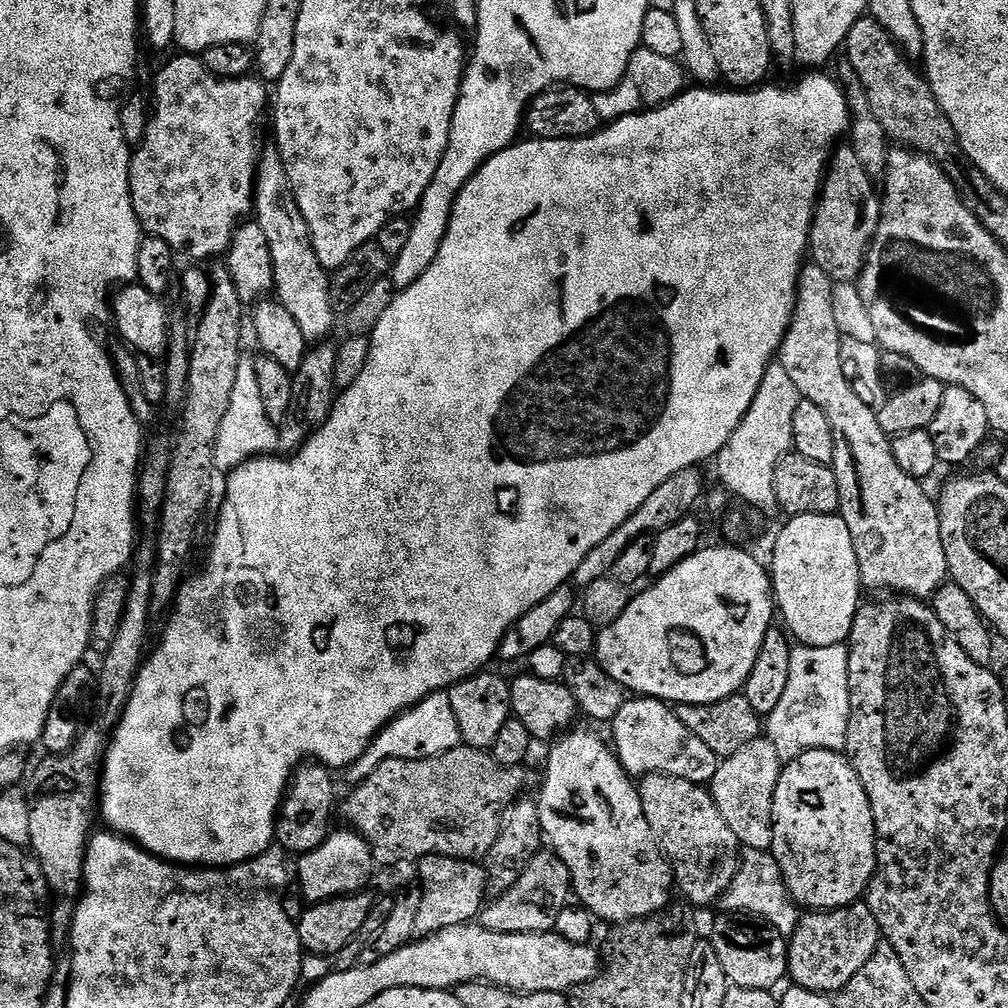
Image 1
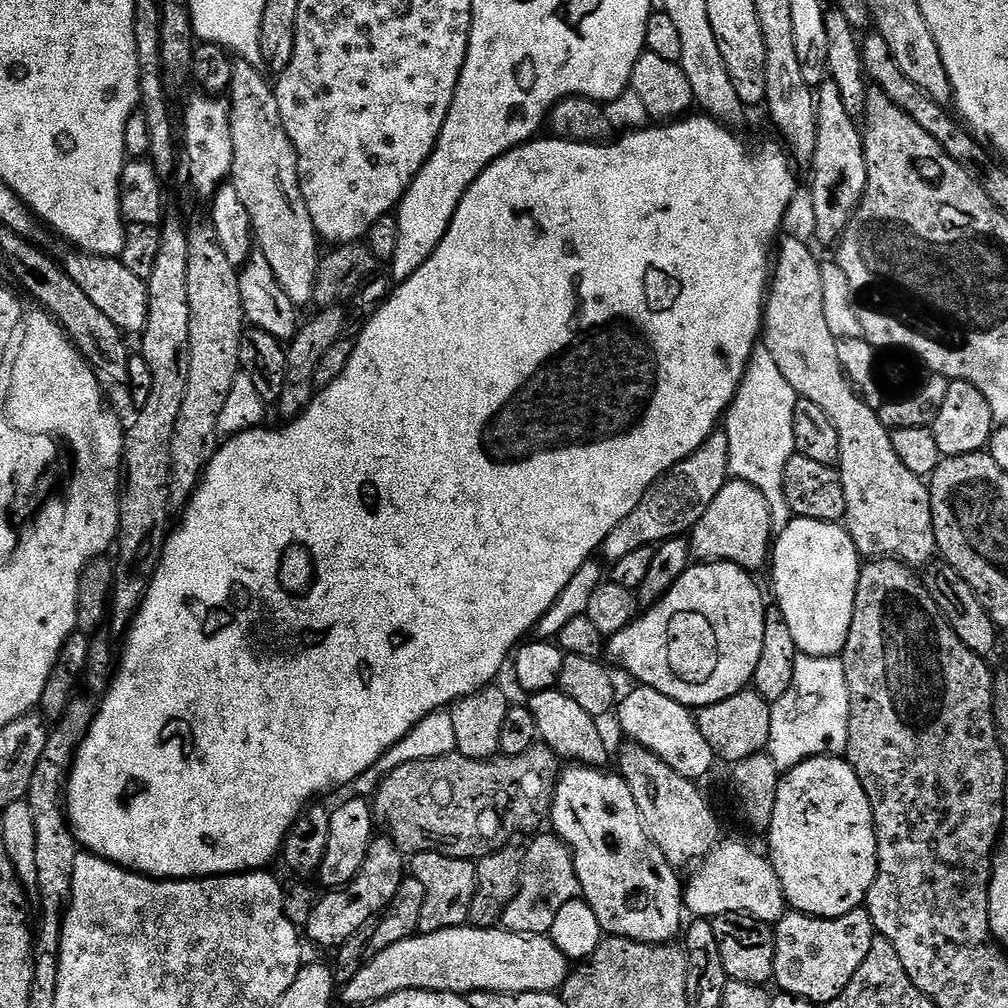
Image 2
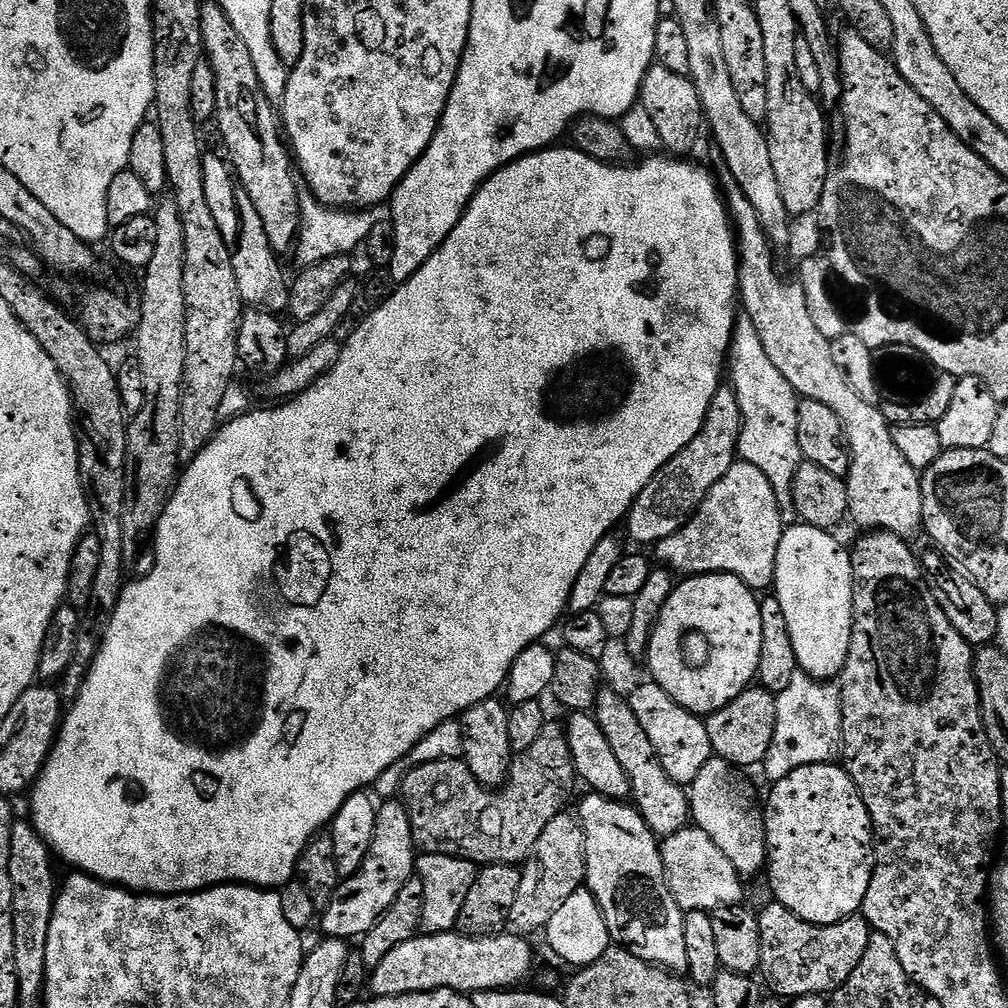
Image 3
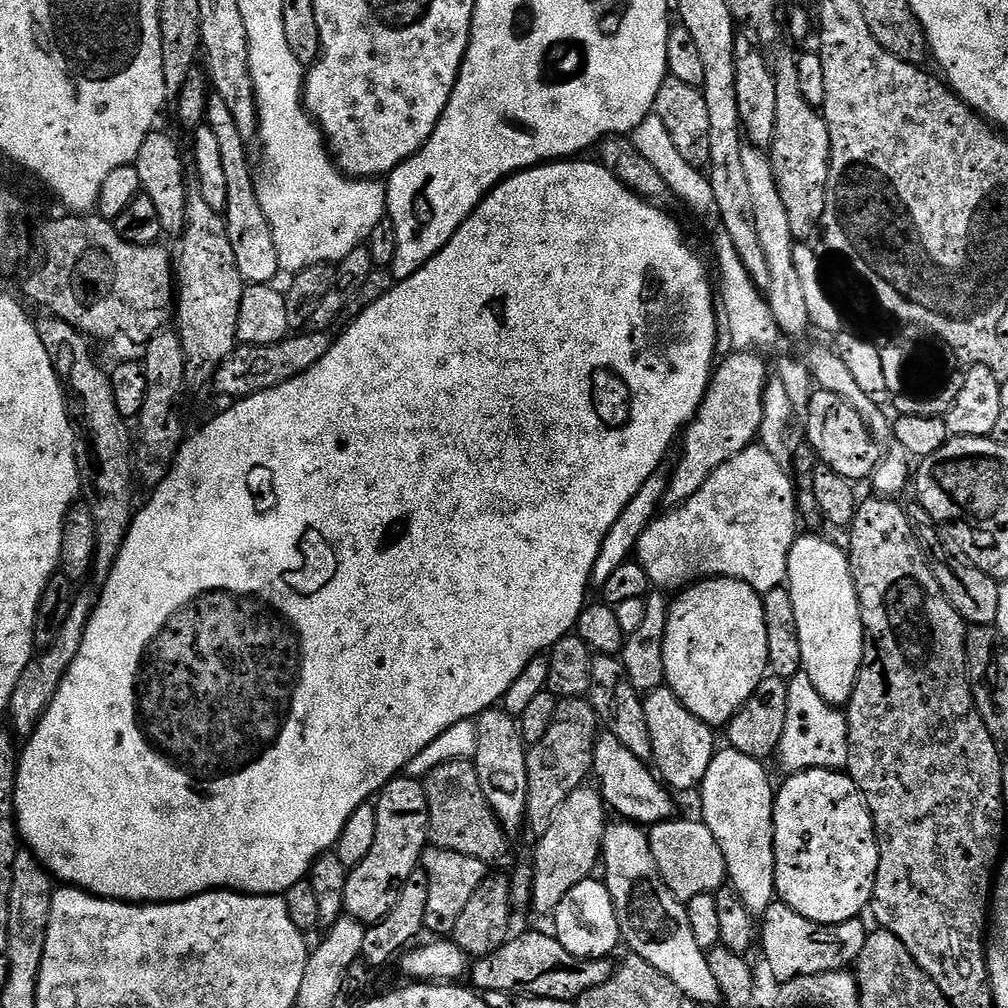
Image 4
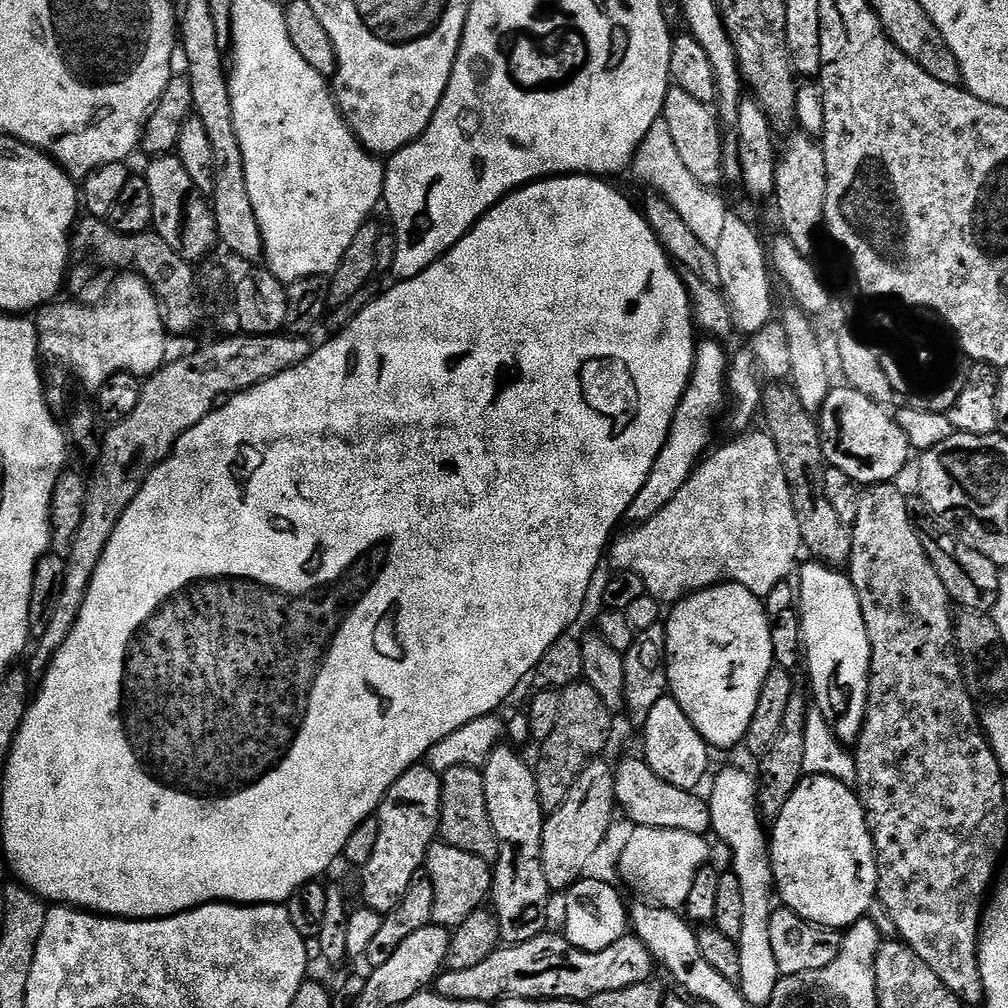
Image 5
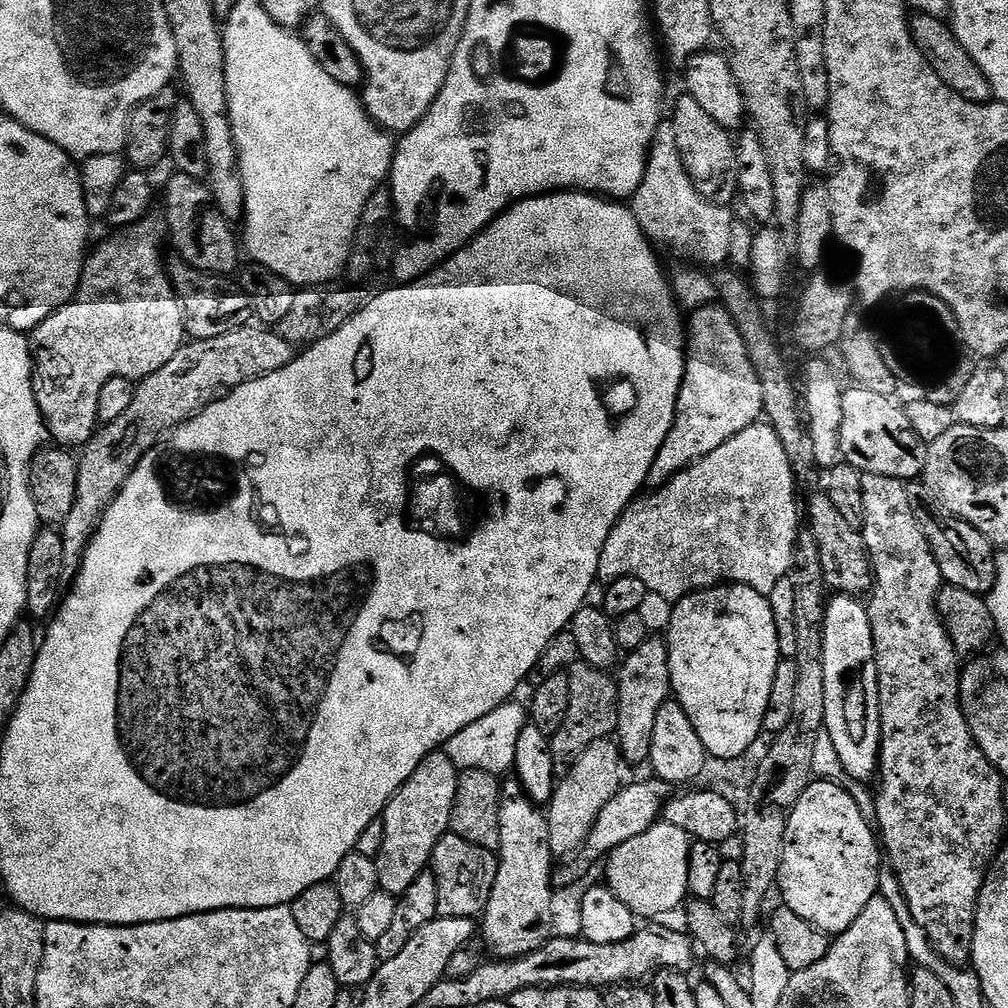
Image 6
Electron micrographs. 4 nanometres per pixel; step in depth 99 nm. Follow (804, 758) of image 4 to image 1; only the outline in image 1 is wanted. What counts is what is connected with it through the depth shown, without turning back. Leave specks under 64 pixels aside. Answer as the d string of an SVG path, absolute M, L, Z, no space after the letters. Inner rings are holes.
M800 644L790 654L790 678L778 707L766 718L766 738L774 742L781 762L787 762L810 750L840 752L846 749L846 734L850 726L850 686L848 685L848 645L810 646Z

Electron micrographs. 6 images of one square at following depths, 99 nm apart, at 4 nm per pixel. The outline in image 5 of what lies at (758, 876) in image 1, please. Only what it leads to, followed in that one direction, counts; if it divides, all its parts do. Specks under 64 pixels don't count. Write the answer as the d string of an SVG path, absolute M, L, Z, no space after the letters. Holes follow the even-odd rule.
M633 827L620 852L620 872L632 888L645 892L647 899L661 908L683 909L690 898L690 886L700 868L709 863L704 836L686 834L686 830Z

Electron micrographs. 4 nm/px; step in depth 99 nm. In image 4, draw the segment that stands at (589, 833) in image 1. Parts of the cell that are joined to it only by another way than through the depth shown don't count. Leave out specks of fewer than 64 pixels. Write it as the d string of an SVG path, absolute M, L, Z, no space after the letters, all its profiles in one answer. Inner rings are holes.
M612 822L604 831L604 851L602 853L602 879L608 885L610 898L614 902L614 910L618 914L620 939L626 945L627 951L633 956L641 956L654 970L662 970L674 986L678 986L681 997L693 1000L696 1004L721 1003L718 982L710 970L708 953L698 946L694 938L694 930L690 930L690 918L687 907L669 890L662 874L658 870L658 862L654 862L648 832L639 824L631 822Z

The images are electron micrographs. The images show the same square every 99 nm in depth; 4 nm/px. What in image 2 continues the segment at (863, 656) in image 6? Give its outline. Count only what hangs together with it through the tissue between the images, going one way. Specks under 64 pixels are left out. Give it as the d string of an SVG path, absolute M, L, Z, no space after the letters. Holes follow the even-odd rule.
M793 518L786 530L777 535L770 552L772 584L776 587L775 603L790 626L797 653L805 656L840 656L850 638L851 619L854 618L855 591L862 567L862 557L848 529L839 523L827 524L817 520Z

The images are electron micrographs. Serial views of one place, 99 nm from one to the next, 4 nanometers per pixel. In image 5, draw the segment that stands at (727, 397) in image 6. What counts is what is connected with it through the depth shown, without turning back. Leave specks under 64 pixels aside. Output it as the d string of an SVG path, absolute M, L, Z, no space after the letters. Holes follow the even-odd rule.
M704 338L696 345L696 357L692 367L692 377L678 402L678 410L672 419L670 434L662 446L662 454L654 458L654 470L646 478L642 490L634 502L630 502L626 517L629 525L635 526L654 518L678 490L692 477L692 470L700 463L702 457L709 451L708 443L712 440L712 423L720 411L726 408L726 381L728 378L729 353L724 353L725 345L718 339Z

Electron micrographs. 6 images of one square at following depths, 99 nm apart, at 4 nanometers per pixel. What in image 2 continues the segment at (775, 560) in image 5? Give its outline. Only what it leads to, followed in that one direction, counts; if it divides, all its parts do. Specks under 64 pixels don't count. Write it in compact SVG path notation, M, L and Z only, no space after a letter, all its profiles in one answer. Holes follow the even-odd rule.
M733 478L722 486L722 490L718 490L718 498L710 502L706 514L690 533L690 547L697 561L725 560L749 570L757 570L769 563L773 540L770 507L761 490L750 482Z

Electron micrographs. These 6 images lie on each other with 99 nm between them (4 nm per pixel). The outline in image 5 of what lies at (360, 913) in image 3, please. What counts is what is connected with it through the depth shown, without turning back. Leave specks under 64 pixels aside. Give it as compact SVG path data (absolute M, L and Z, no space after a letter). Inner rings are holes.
M427 763L415 764L390 790L385 794L384 800L380 803L378 815L375 817L378 822L378 843L374 846L374 854L370 854L370 862L362 866L364 872L360 876L360 896L363 907L374 910L378 913L386 913L394 910L398 902L402 902L402 894L406 894L410 881L414 874L425 867L428 851L432 844L437 843L440 831L440 803L442 802L441 773L429 768Z

